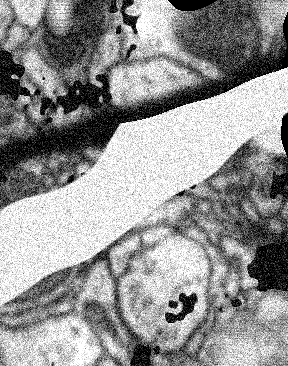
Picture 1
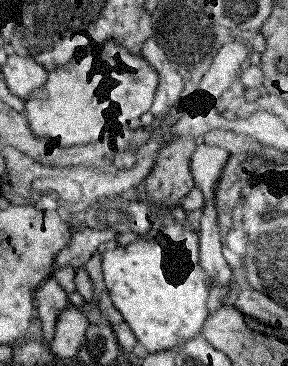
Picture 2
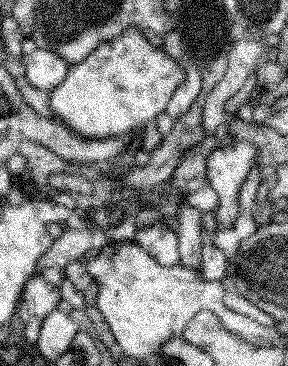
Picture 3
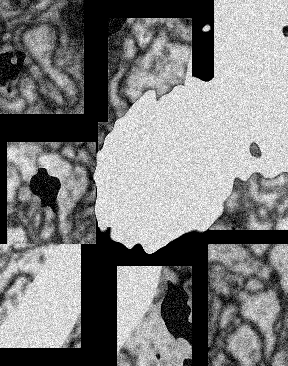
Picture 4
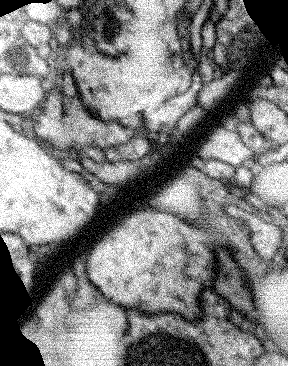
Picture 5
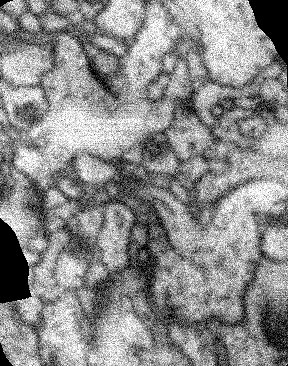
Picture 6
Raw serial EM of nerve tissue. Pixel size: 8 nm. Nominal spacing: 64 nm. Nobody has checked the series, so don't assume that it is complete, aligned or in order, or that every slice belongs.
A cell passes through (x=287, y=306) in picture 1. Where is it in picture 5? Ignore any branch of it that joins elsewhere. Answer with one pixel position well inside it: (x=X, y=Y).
(x=61, y=127)

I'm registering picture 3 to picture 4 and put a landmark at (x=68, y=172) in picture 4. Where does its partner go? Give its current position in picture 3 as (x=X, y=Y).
(x=229, y=159)

